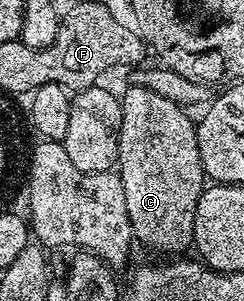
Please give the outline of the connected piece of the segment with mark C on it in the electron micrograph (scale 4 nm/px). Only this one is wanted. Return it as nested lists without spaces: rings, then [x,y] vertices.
[[[133,87],[126,95],[120,96],[121,112],[123,121],[121,122],[121,132],[119,133],[119,153],[117,154],[116,170],[123,181],[123,193],[127,197],[127,217],[131,217],[133,226],[133,238],[138,244],[150,247],[153,251],[165,255],[161,257],[177,257],[188,252],[193,247],[193,230],[195,229],[195,209],[199,205],[199,197],[204,193],[207,186],[207,176],[201,158],[199,157],[199,141],[197,140],[197,129],[194,120],[189,120],[189,115],[177,103],[172,103],[165,95],[160,95],[157,91],[152,91],[149,87]]]

